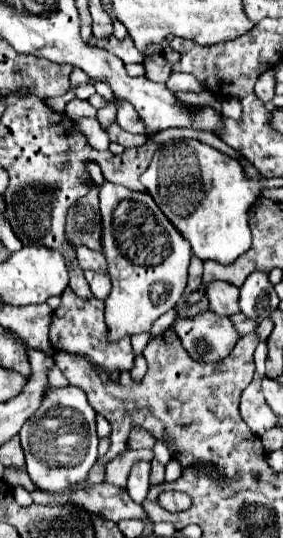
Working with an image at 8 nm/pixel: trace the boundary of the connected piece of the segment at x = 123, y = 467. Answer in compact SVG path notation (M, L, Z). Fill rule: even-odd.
M153 449L127 451L123 457L113 459L113 461L107 465L107 481L109 481L109 483L115 483L117 487L125 487L125 483L127 483L127 475L129 475L129 467L131 467L135 461L139 461L139 459L151 461L153 457L155 457Z

